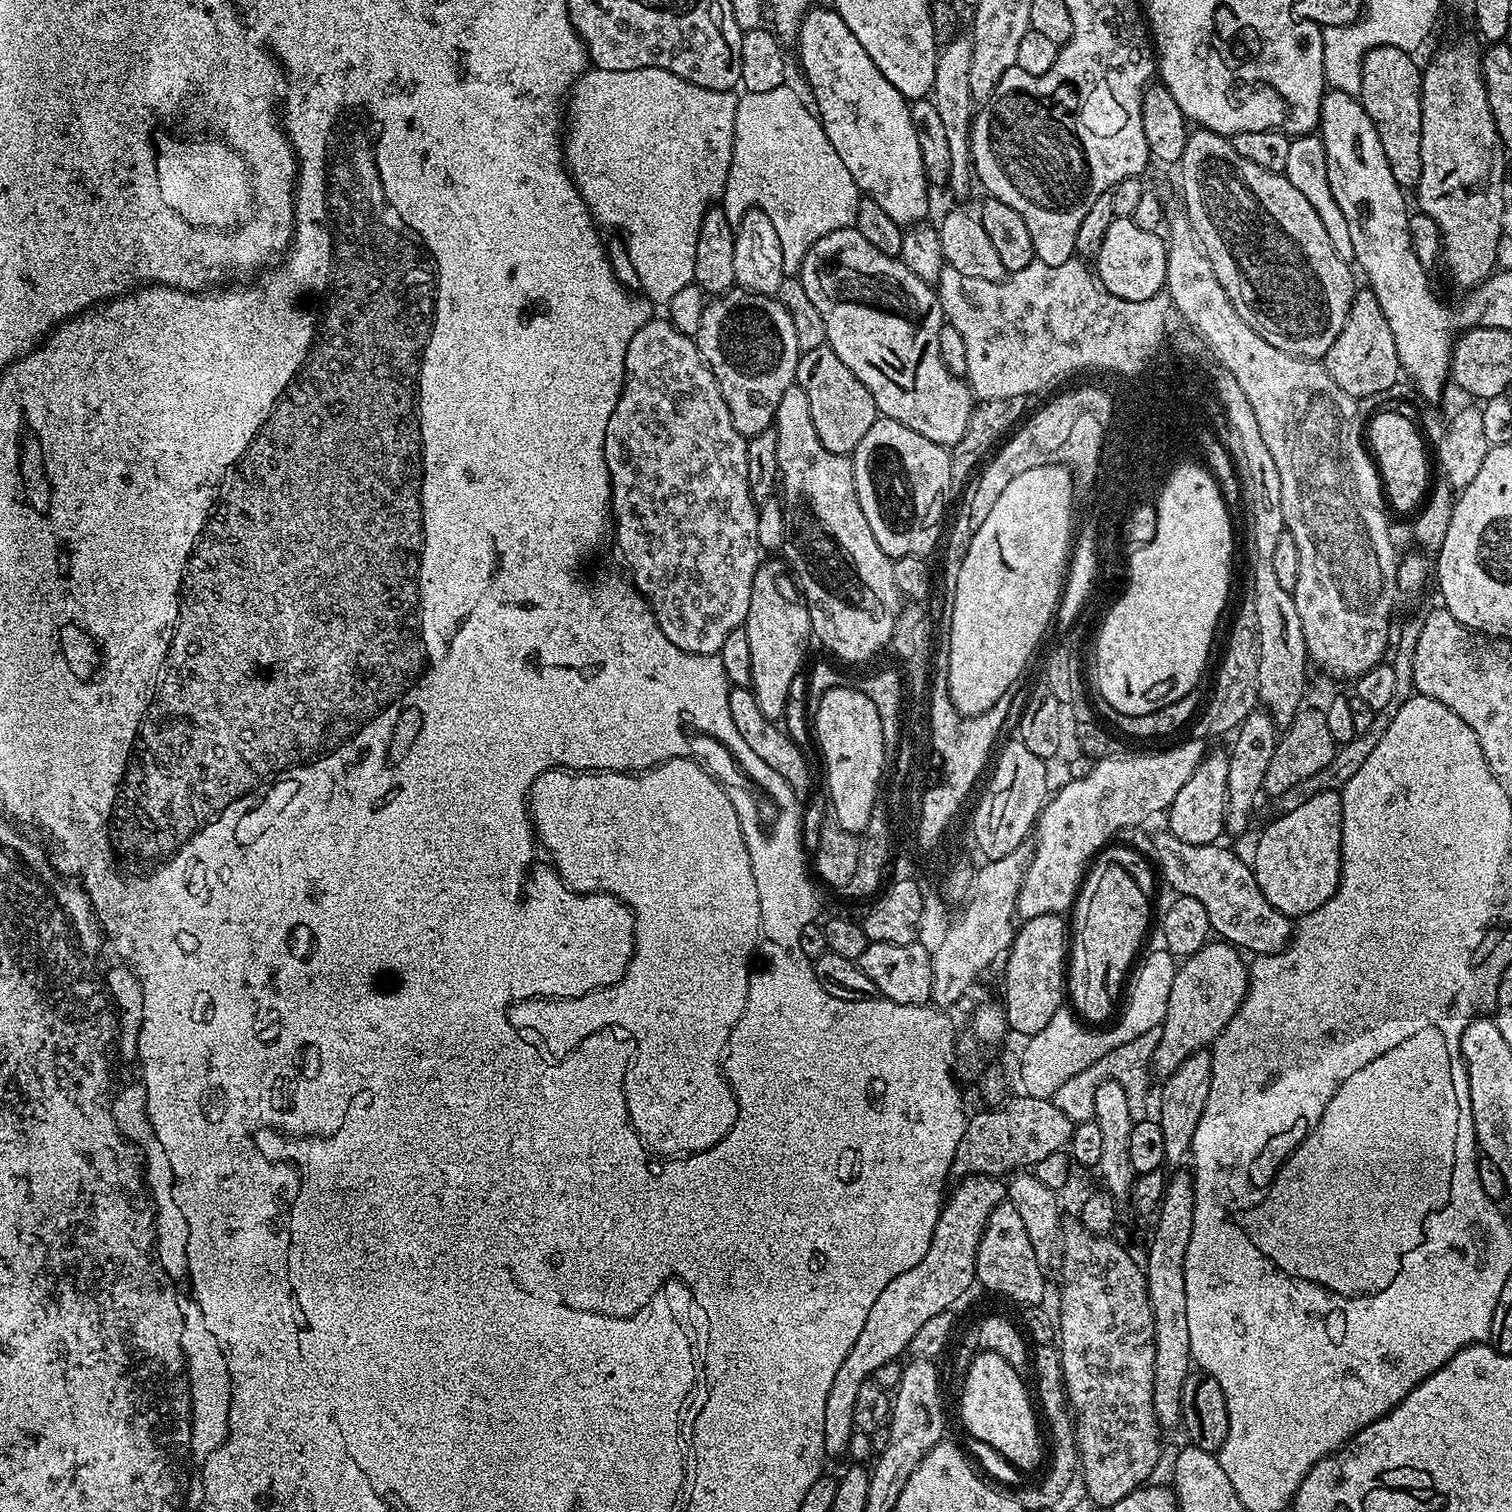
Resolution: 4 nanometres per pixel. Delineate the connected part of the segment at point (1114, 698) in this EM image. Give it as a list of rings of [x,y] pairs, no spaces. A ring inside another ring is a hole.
[[[1197,462],[1170,474],[1170,483],[1163,488],[1160,500],[1160,536],[1155,536],[1154,542],[1132,560],[1130,590],[1122,594],[1120,608],[1102,620],[1096,640],[1094,636],[1098,686],[1104,688],[1100,698],[1122,714],[1150,714],[1170,706],[1170,702],[1178,702],[1178,698],[1197,687],[1208,664],[1212,635],[1232,584],[1232,520],[1215,478],[1202,465]]]

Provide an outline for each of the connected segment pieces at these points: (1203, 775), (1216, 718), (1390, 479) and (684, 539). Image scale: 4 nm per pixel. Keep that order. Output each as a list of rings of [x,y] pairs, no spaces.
[[[1209,751],[1203,762],[1194,770],[1194,774],[1186,778],[1182,790],[1178,790],[1174,802],[1166,810],[1166,817],[1168,816],[1166,828],[1174,834],[1174,838],[1182,838],[1182,842],[1191,844],[1214,844],[1225,835],[1224,797],[1226,796],[1227,769],[1227,751]]]
[[[1244,590],[1242,602],[1236,612],[1234,622],[1228,634],[1226,652],[1216,674],[1214,688],[1210,698],[1205,701],[1197,719],[1190,728],[1191,737],[1195,740],[1209,741],[1210,738],[1235,731],[1255,711],[1259,703],[1258,660],[1261,657],[1261,640],[1258,625],[1258,610],[1255,609],[1254,592]]]
[[[1377,411],[1371,417],[1372,421],[1366,424],[1366,447],[1376,462],[1376,471],[1380,473],[1380,482],[1389,505],[1392,504],[1400,512],[1415,513],[1417,509],[1425,503],[1426,497],[1430,492],[1430,483],[1428,484],[1428,460],[1430,464],[1430,452],[1424,449],[1424,440],[1420,437],[1420,432],[1416,429],[1418,426],[1416,420],[1404,418],[1398,413],[1382,413]]]
[[[666,318],[648,320],[646,326],[639,328],[634,338],[630,338],[630,346],[626,346],[624,389],[618,406],[614,406],[614,414],[610,414],[610,422],[606,426],[604,457],[612,487],[610,520],[614,525],[614,532],[616,528],[616,544],[620,547],[620,556],[624,559],[625,566],[628,567],[627,575],[631,583],[636,585],[637,590],[648,601],[662,634],[666,634],[666,638],[670,638],[670,642],[674,642],[678,650],[686,650],[690,654],[717,655],[722,642],[726,642],[726,634],[741,627],[750,610],[750,590],[754,586],[754,574],[762,563],[762,549],[758,542],[758,504],[752,499],[746,482],[747,449],[747,439],[738,434],[738,430],[734,430],[726,398],[722,398],[722,390],[702,358],[695,339],[679,332]]]

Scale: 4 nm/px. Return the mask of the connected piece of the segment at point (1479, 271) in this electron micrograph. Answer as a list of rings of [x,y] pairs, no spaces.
[[[1452,44],[1444,48],[1422,68],[1420,77],[1422,102],[1422,178],[1416,183],[1414,195],[1419,211],[1425,212],[1440,231],[1442,268],[1463,290],[1483,284],[1497,267],[1498,242],[1504,235],[1502,214],[1504,201],[1504,155],[1506,149],[1500,140],[1494,114],[1490,110],[1488,91],[1484,85],[1482,56],[1468,44]]]

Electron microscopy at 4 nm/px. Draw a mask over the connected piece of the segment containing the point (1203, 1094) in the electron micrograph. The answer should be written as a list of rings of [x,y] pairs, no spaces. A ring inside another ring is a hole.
[[[1201,1050],[1190,1054],[1163,1081],[1160,1088],[1160,1116],[1157,1124],[1162,1126],[1165,1139],[1165,1167],[1169,1171],[1177,1171],[1185,1165],[1191,1151],[1194,1130],[1198,1126],[1198,1118],[1202,1118],[1202,1109],[1206,1107],[1206,1097],[1210,1095],[1211,1082],[1211,1051]]]

